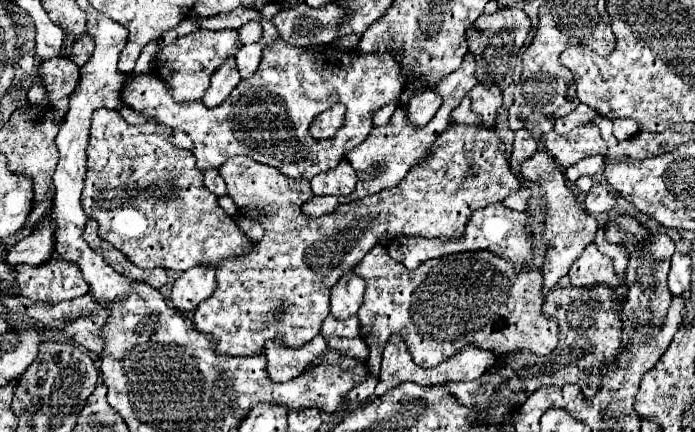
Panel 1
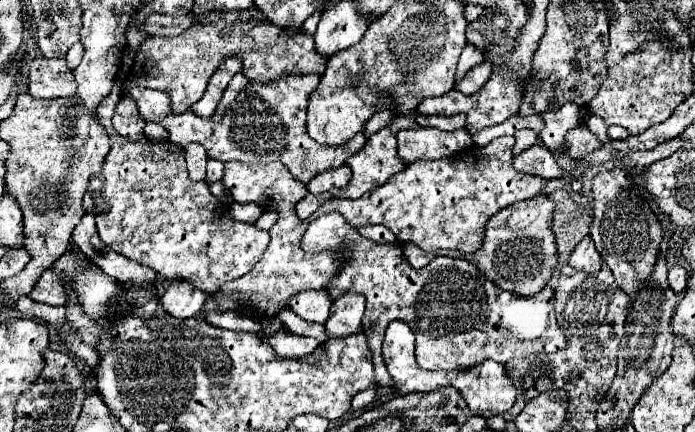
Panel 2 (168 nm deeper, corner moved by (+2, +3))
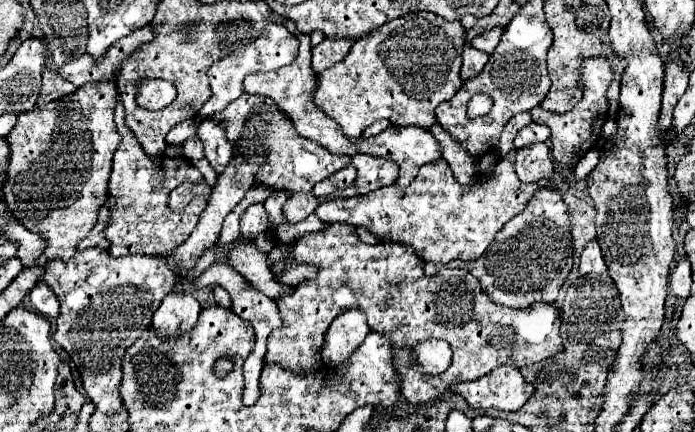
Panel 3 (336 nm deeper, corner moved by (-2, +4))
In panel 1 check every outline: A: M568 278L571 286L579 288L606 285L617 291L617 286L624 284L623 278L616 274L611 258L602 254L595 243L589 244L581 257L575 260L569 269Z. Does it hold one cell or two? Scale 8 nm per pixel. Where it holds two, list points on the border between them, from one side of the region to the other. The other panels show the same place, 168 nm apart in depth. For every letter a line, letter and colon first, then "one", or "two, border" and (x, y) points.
A: one

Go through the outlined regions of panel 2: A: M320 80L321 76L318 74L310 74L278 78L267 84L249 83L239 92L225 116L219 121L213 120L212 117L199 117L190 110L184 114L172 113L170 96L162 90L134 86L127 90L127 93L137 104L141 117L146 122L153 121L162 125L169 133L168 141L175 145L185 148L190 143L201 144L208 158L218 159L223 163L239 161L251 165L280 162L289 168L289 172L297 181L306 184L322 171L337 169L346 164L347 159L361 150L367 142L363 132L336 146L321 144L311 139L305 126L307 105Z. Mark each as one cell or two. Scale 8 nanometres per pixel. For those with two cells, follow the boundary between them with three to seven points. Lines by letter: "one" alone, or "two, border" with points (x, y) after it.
A: one

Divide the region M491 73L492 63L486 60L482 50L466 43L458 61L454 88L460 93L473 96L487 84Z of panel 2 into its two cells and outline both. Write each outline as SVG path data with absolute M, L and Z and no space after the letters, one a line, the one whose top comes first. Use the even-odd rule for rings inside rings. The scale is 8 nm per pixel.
M466 43L458 61L456 80L462 79L465 73L469 72L473 66L481 64L482 61L486 61L486 57L482 54L482 50L479 50L475 45Z
M488 60L482 61L481 64L473 66L469 72L465 73L462 79L456 80L454 88L457 88L460 93L473 96L487 84L491 73L492 63Z

